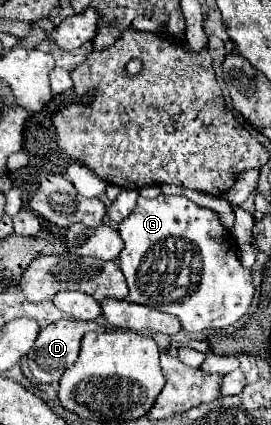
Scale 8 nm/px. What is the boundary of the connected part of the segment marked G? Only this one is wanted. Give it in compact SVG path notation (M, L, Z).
M160 194L154 200L138 198L132 214L120 222L118 232L124 240L124 250L118 256L118 264L128 282L128 302L144 304L148 308L176 316L182 324L182 330L186 332L226 328L246 314L254 294L252 274L240 264L236 242L222 226L218 212L196 206L184 196Z

